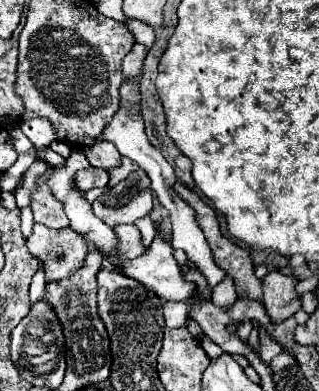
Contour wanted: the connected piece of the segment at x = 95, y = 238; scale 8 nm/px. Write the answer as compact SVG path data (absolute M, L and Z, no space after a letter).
M73 149L71 157L67 159L65 165L59 165L59 167L53 167L47 163L47 169L51 171L51 175L47 175L47 183L49 183L49 189L53 191L55 199L63 203L65 207L65 213L69 217L69 227L79 233L81 237L85 237L87 241L87 247L97 247L97 251L101 251L105 255L105 259L111 263L113 261L113 251L117 251L117 235L113 235L113 229L109 229L101 219L97 219L93 215L93 207L91 203L85 199L85 193L77 187L77 181L75 181L75 175L77 171L89 167L89 161L85 157L85 153L81 149Z

